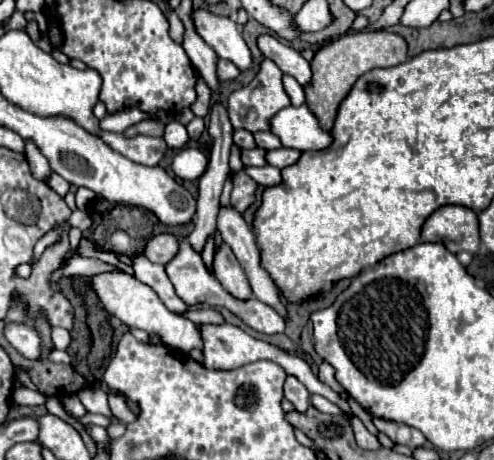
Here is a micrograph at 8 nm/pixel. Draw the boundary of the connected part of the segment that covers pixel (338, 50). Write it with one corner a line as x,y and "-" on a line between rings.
356,32
322,46
312,60
312,84
306,88
306,104
318,116
324,130
332,130
340,102
346,98
354,82
374,68
390,68
408,60
408,44
394,32

